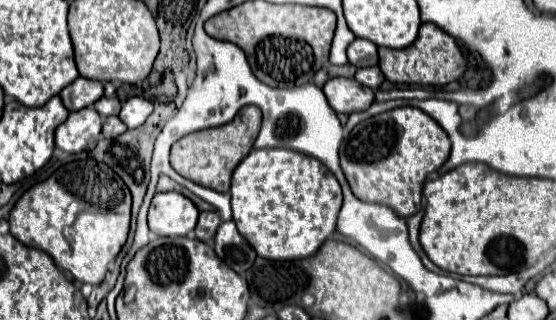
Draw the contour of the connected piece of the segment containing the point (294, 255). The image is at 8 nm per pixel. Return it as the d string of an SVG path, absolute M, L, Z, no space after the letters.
M252 149L232 175L232 211L238 231L256 253L272 261L306 259L334 233L342 189L318 159L292 149Z

